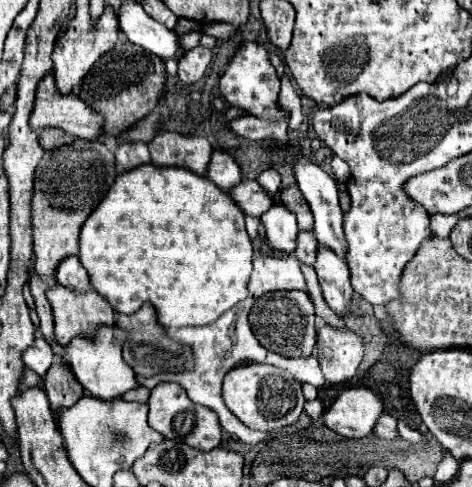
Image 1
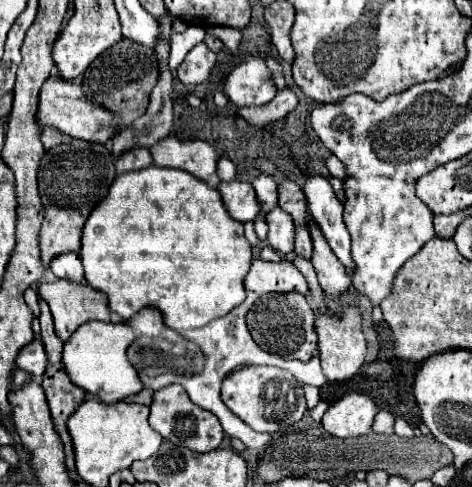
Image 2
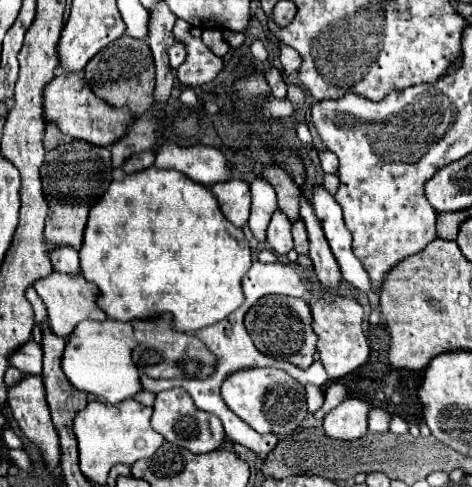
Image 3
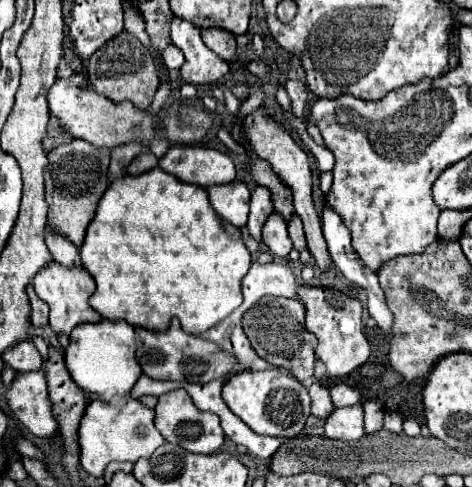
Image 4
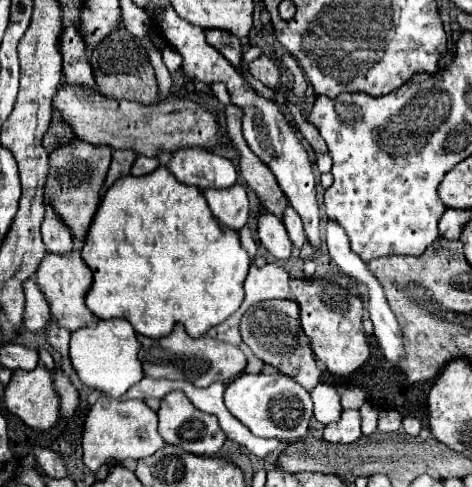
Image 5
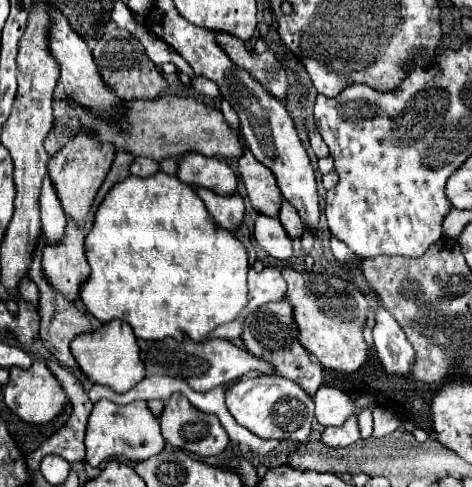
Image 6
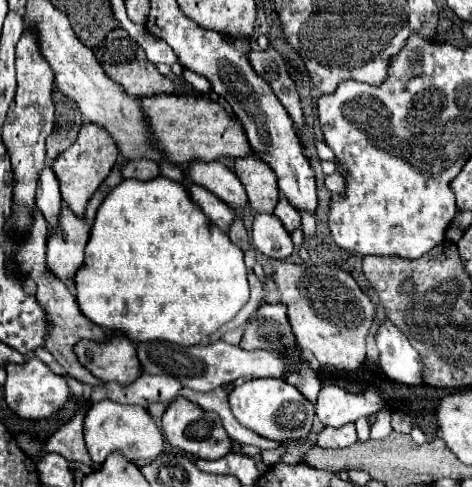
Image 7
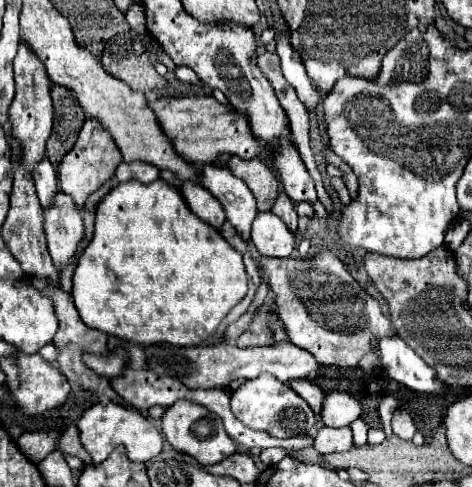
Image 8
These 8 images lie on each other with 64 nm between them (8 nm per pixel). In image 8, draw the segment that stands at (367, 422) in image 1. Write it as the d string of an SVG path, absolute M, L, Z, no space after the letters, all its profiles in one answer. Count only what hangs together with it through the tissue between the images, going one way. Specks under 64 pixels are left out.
M324 426L314 438L314 448L322 456L332 454L332 452L346 452L352 446L354 446L354 440L352 440L352 428L350 426L344 426L344 428Z

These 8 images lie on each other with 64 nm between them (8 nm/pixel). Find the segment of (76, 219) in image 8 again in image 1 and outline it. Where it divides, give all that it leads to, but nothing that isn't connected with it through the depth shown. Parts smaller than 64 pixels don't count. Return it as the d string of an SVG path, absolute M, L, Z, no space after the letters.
M54 284L48 288L48 300L54 314L54 340L58 344L68 346L70 340L76 336L92 338L100 326L114 326L114 310L96 290L88 290L86 294L76 294L60 284Z

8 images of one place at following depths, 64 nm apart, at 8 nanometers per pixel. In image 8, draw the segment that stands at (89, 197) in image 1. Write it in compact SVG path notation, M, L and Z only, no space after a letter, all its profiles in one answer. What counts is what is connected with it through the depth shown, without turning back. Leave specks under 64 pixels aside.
M88 118L78 134L78 140L74 144L74 148L62 158L62 162L58 164L58 178L60 178L60 190L68 196L72 196L74 204L78 210L84 208L86 198L96 192L106 180L110 180L114 176L116 166L122 162L122 154L116 148L112 136L100 126L98 120Z

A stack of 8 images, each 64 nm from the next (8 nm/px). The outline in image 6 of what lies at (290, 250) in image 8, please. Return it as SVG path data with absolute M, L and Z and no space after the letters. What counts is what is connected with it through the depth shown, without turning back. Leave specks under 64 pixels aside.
M258 216L254 224L254 238L276 260L288 260L292 256L292 238L284 232L278 218Z

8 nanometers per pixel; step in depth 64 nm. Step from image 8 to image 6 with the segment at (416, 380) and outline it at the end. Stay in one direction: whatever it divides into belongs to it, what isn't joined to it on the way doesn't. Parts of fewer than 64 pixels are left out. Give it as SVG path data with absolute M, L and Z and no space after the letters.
M376 296L378 308L376 308L376 326L374 326L374 346L380 362L384 364L386 372L392 374L410 374L412 362L414 362L414 350L410 342L406 340L404 332L396 324L394 316L388 314L388 310L382 306L382 300Z

